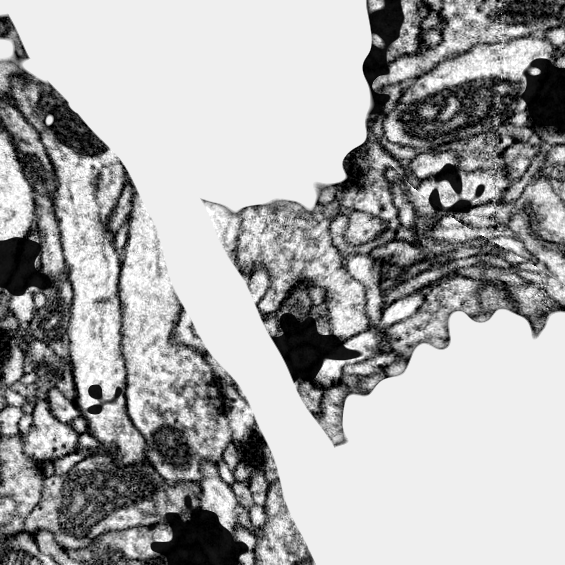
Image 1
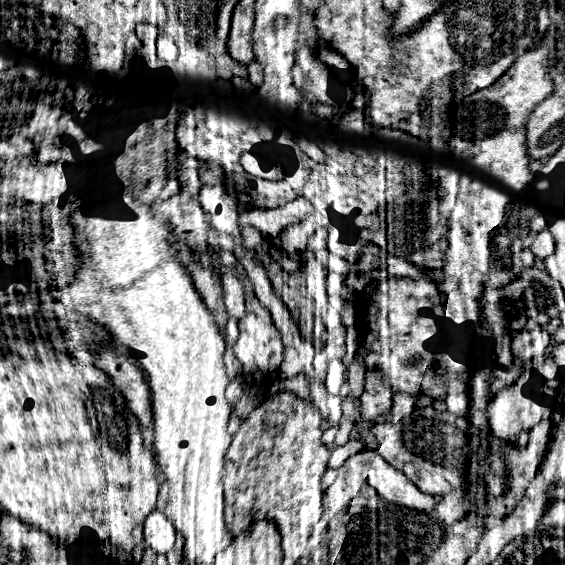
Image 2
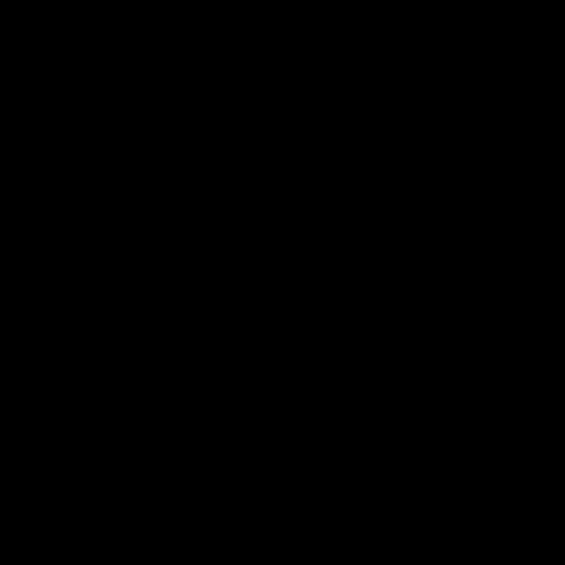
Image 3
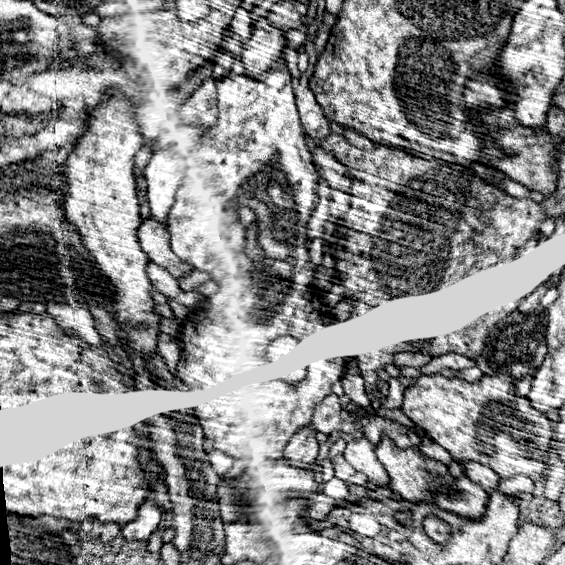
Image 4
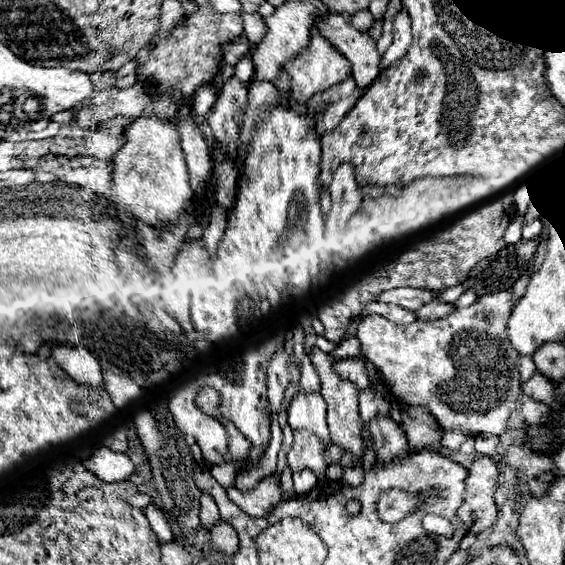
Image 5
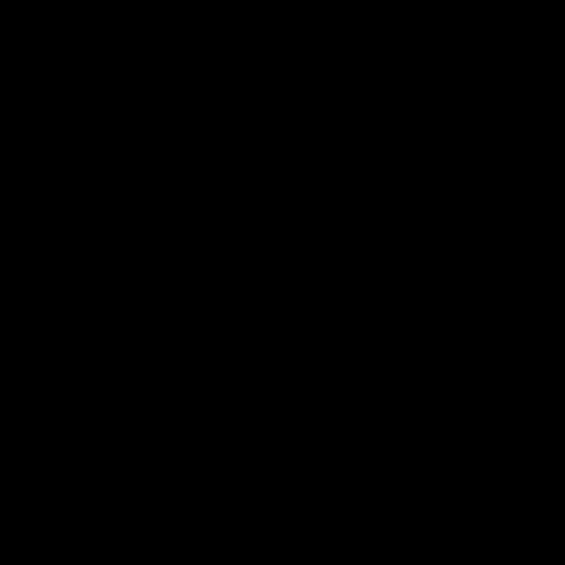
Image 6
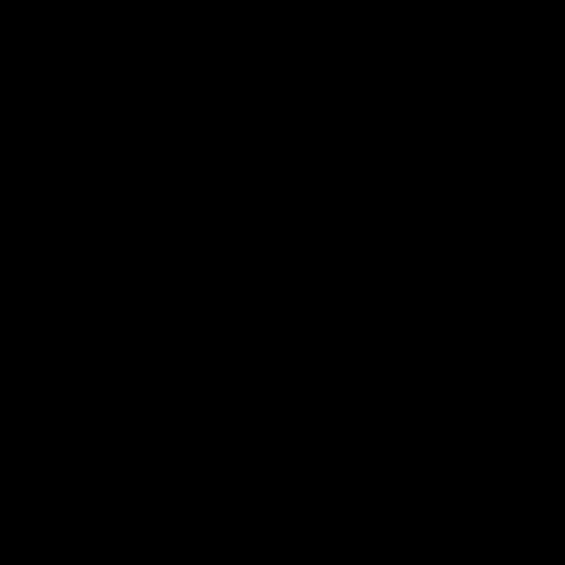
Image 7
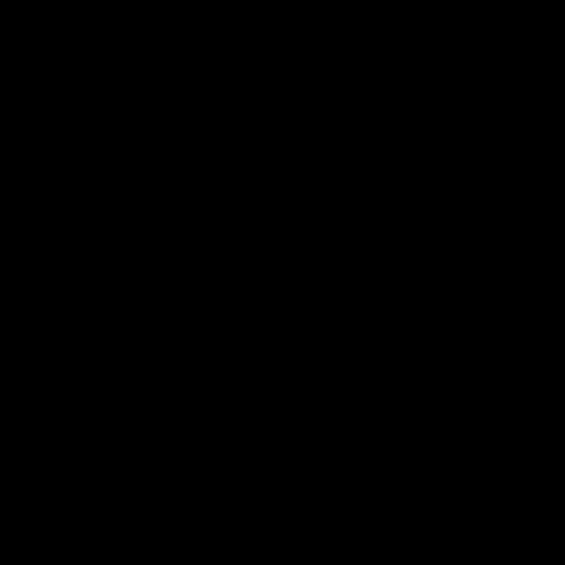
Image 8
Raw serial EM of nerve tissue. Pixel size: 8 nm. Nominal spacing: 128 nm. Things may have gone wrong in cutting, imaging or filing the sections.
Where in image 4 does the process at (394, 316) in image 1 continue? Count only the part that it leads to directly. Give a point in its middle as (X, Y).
(161, 174)

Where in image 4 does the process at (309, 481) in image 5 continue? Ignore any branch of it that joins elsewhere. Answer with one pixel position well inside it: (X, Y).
(336, 490)

